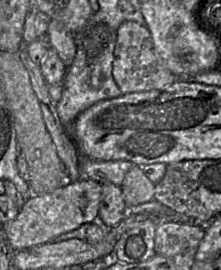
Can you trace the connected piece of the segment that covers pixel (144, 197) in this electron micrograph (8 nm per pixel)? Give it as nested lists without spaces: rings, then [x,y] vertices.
[[[133,165],[125,174],[120,187],[130,212],[135,206],[154,199],[155,183],[144,174],[139,165]]]

